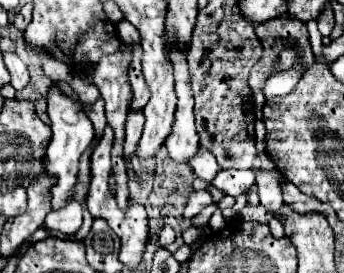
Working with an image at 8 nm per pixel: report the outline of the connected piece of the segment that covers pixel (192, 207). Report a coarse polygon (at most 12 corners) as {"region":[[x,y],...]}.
{"region":[[193,192],[185,204],[183,216],[193,218],[207,204],[209,192]]}

